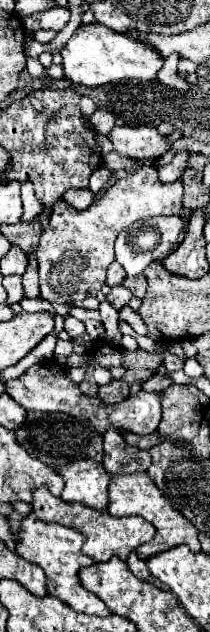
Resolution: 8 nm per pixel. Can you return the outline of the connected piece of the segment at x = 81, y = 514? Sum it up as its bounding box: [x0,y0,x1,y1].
[32,486,154,562]

